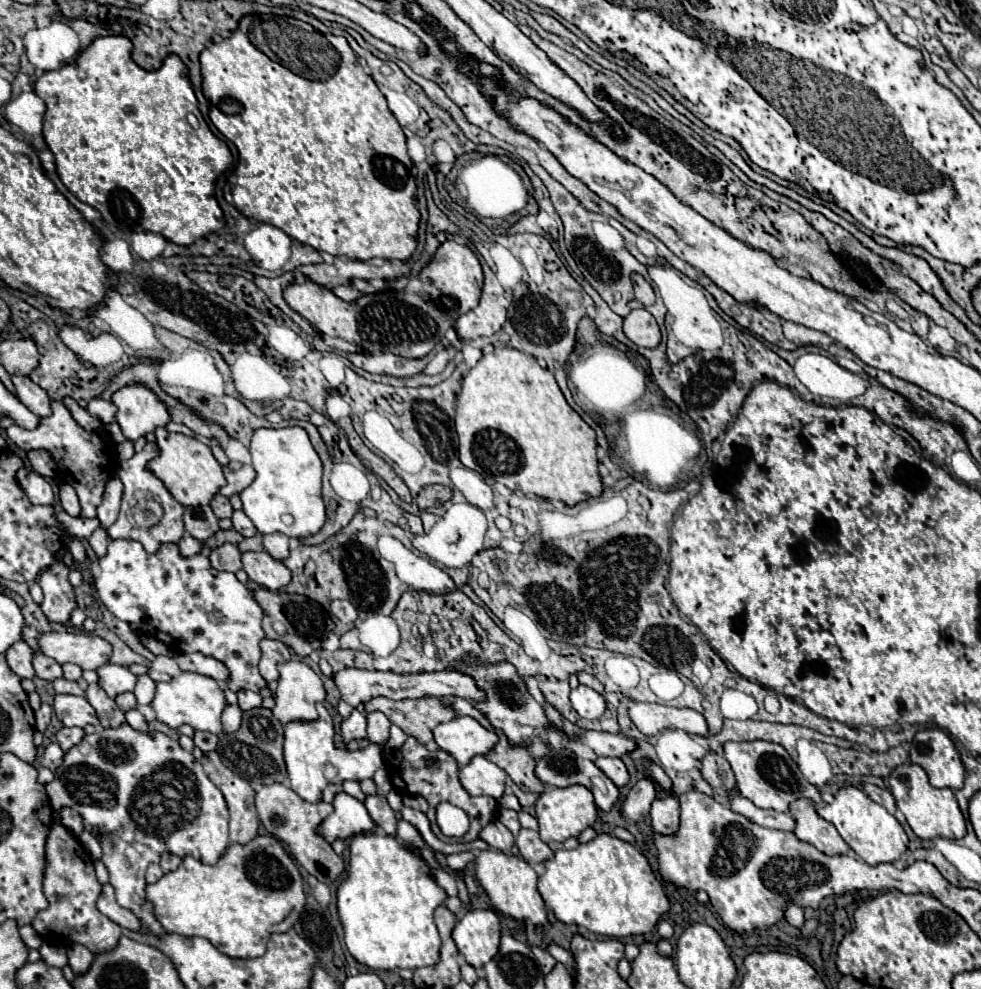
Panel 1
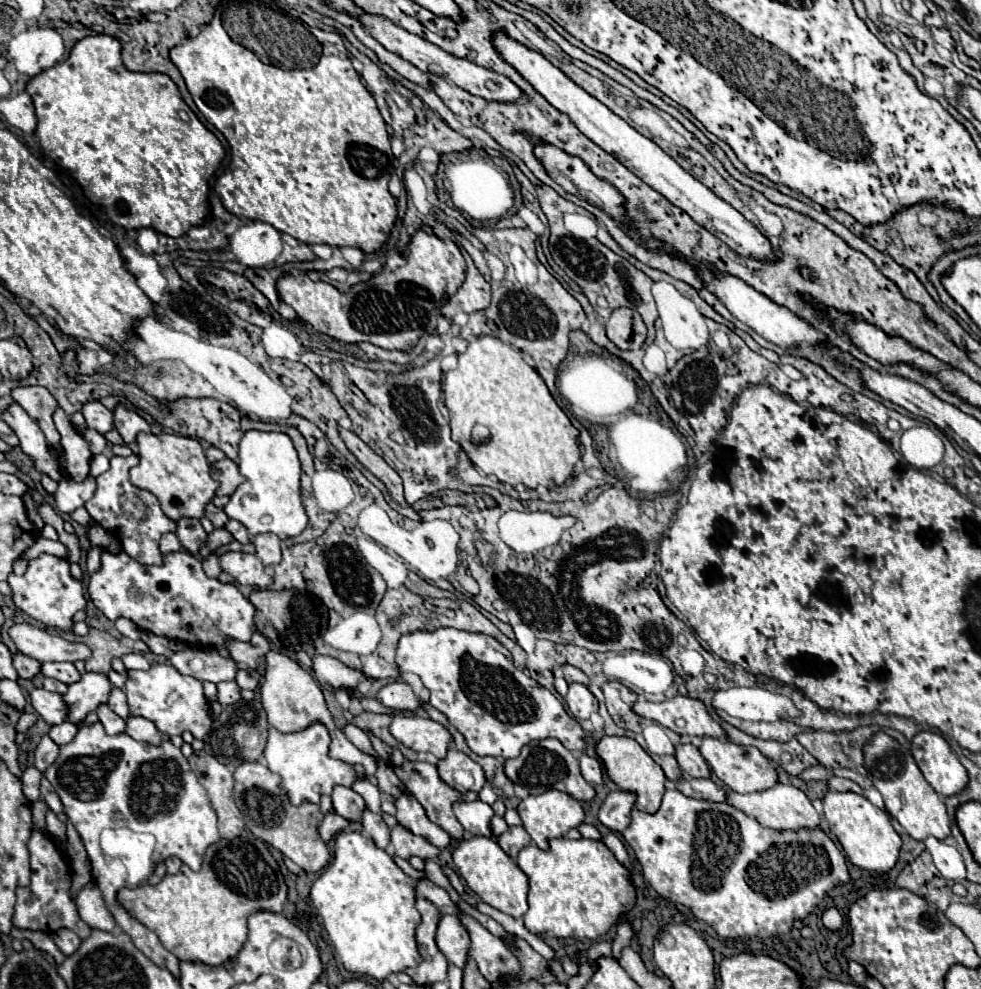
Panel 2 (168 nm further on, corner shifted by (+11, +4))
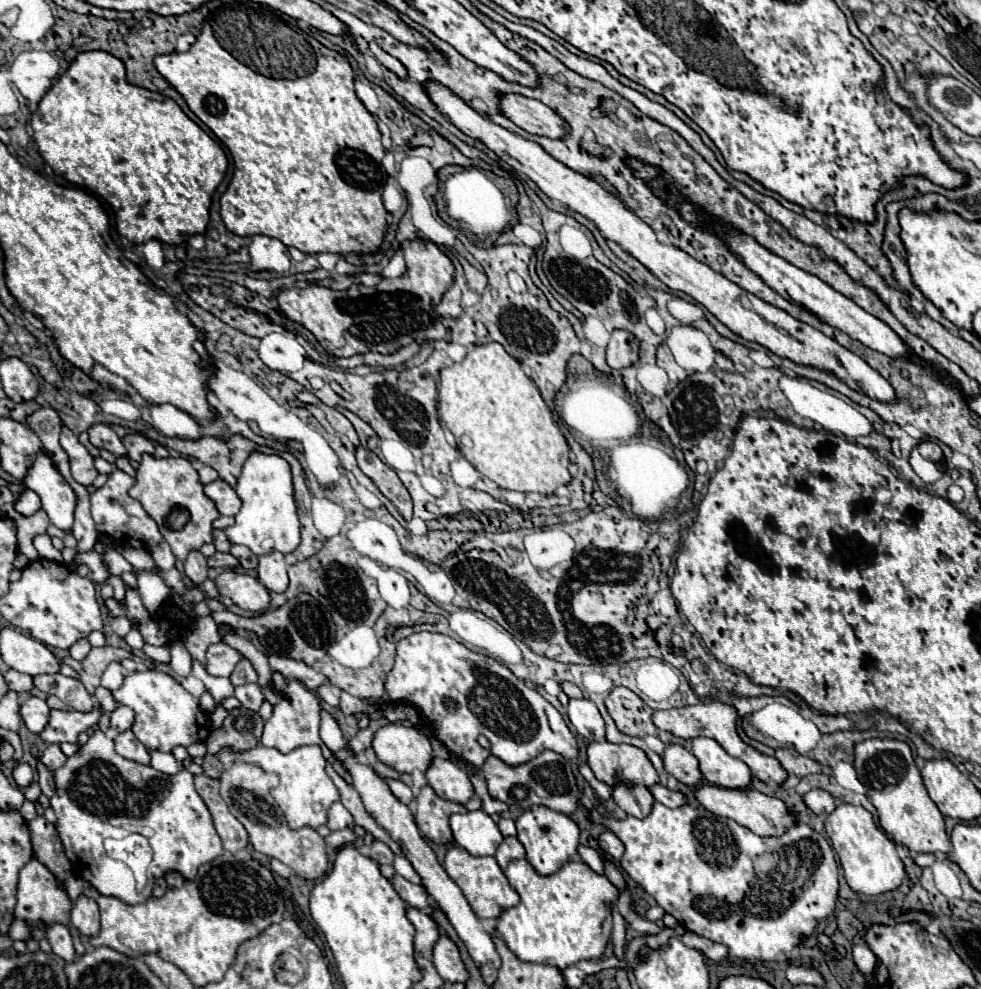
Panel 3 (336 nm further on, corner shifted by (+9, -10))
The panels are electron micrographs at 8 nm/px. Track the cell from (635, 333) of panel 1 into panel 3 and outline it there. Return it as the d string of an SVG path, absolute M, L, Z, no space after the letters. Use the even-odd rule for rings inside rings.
M613 331L607 345L607 365L611 369L625 369L639 359L639 341L629 331Z

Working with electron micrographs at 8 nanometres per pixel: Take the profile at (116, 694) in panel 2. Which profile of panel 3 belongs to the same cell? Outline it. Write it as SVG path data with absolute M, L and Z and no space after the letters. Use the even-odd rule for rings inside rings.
M119 705L119 707L111 713L111 729L113 729L115 733L123 733L123 731L131 729L133 721L135 721L135 713L133 713L133 709L129 709L129 707Z

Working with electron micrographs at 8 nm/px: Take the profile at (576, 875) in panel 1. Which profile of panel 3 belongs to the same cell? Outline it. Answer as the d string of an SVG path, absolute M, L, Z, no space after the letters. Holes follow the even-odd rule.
M521 859L511 861L503 873L521 901L497 917L495 931L521 961L565 969L581 959L599 959L605 953L611 937L611 909L619 897L607 877L597 875L583 861L569 861L557 873L541 877Z

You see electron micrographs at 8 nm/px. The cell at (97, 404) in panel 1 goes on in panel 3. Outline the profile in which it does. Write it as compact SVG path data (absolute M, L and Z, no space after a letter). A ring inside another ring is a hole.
M103 423L93 425L93 427L89 429L89 439L91 439L91 443L93 443L95 447L107 449L107 451L111 451L115 457L127 455L125 445L121 443L121 439L117 437L117 433L115 433L109 425L103 425Z

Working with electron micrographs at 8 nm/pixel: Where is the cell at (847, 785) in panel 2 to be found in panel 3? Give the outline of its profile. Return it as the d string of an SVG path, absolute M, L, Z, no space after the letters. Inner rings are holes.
M815 789L803 795L803 803L817 815L817 817L827 817L829 813L833 813L833 809L837 807L837 801L823 789Z

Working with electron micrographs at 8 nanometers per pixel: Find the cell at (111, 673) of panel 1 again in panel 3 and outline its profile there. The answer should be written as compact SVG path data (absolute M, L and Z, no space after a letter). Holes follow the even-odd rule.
M95 705L93 711L81 713L81 711L51 711L47 727L39 733L39 737L45 743L77 743L79 733L85 733L91 729L101 717L99 707Z

